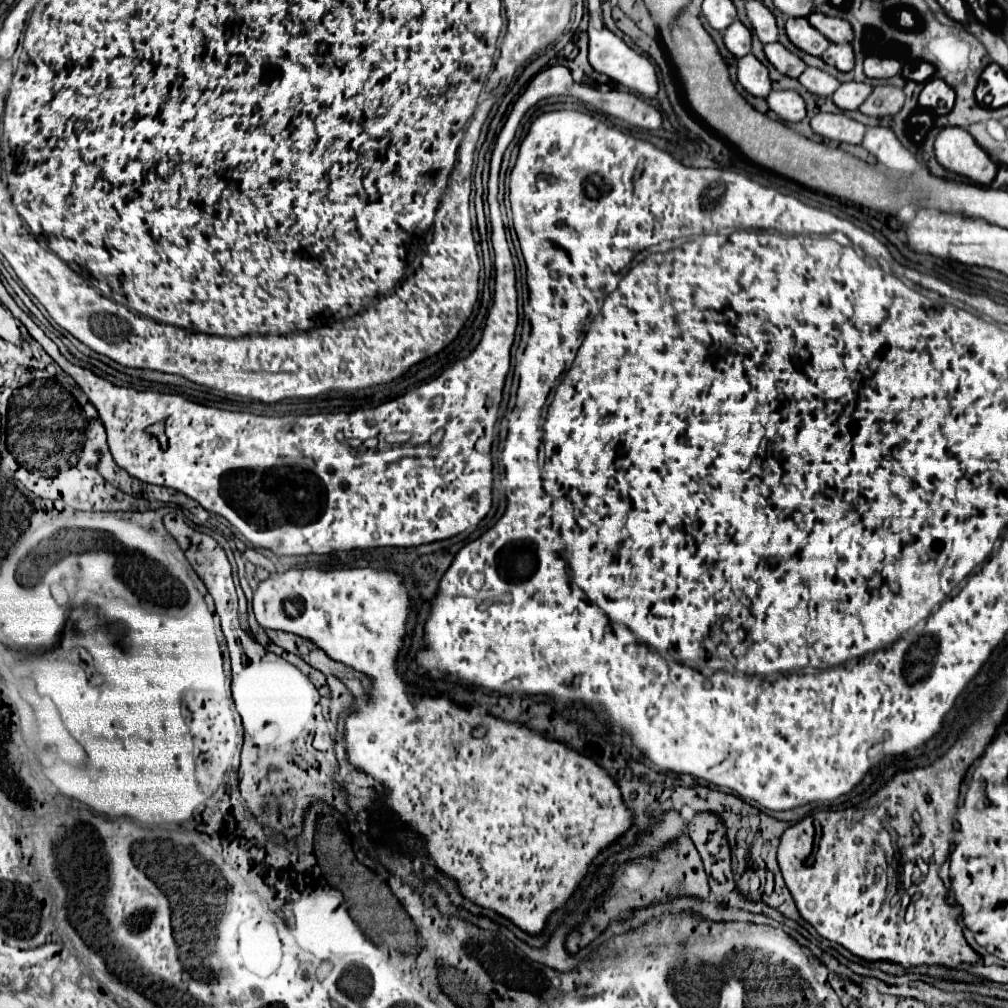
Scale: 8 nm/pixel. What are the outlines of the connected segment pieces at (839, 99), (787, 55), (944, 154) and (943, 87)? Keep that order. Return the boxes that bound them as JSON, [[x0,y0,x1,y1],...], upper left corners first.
[[832,83,872,111],[764,43,806,79],[936,127,998,185],[918,77,954,115]]

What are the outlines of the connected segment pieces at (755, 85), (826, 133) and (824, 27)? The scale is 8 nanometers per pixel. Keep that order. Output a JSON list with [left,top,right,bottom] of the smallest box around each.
[[738,53,770,97],[810,113,866,145],[808,13,854,43]]

